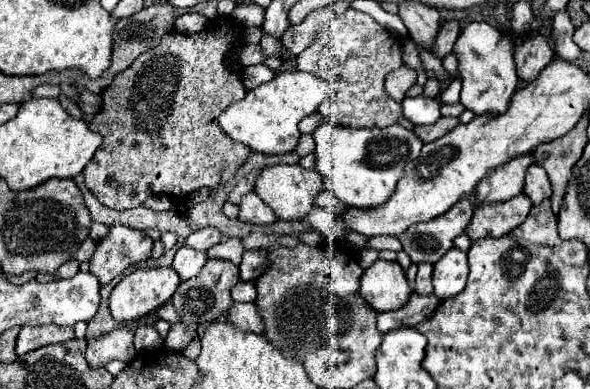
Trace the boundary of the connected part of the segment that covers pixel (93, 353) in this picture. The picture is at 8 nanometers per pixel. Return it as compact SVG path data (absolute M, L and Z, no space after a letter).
M120 325L116 331L88 341L86 361L92 369L102 369L114 359L122 363L130 363L136 357L136 349L132 341L134 341L134 333L128 327Z

